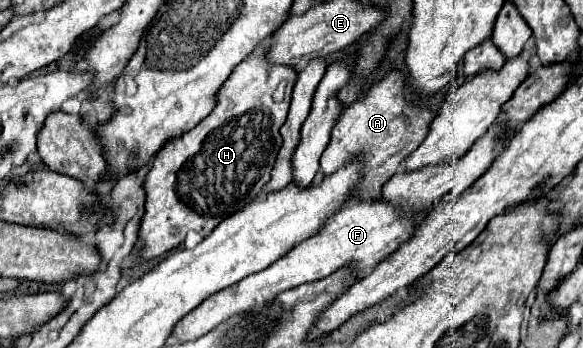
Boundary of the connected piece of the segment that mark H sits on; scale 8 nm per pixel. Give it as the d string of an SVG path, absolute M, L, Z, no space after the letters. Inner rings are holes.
M255 51L239 67L235 67L215 97L215 109L197 127L183 133L183 137L169 141L157 153L153 167L149 169L143 183L143 191L147 193L145 213L139 227L139 257L143 261L161 257L163 253L179 247L185 241L189 229L207 237L223 219L243 209L243 205L255 201L271 177L277 151L281 149L279 129L285 123L289 111L297 71L287 65L271 65L263 55L263 51Z

